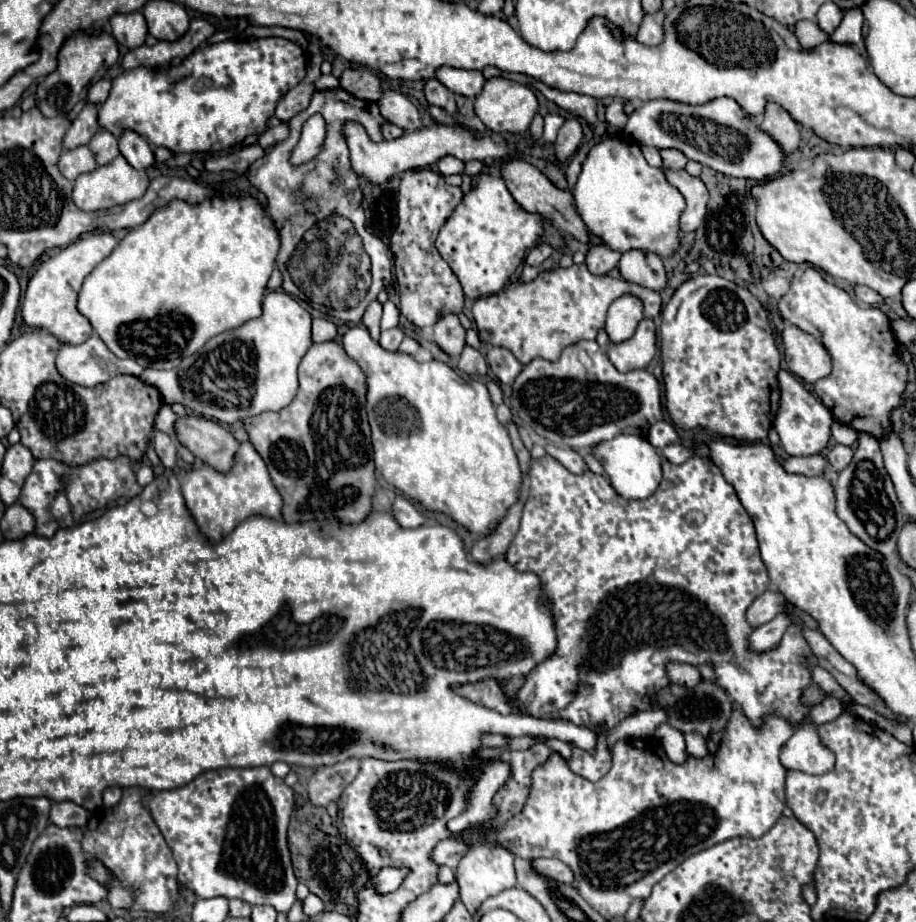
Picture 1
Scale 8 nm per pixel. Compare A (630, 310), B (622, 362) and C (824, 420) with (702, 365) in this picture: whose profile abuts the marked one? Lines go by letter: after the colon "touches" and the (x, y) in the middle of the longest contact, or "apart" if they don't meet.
A: apart
B: touches (658, 339)
C: touches (784, 384)

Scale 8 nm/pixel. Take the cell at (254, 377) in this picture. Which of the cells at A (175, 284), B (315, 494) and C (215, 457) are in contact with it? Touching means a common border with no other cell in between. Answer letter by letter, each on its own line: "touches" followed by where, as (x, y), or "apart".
A: touches (212, 337)
B: touches (291, 400)
C: touches (209, 419)

